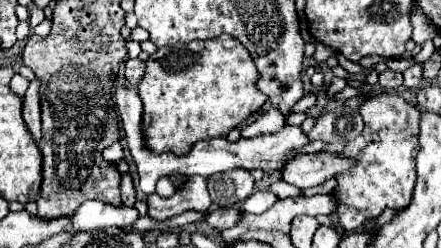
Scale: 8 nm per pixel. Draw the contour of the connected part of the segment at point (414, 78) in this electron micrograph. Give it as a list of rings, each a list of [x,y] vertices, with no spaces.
[[[415,64],[411,66],[409,70],[403,72],[405,76],[405,86],[411,88],[411,90],[419,90],[421,84],[423,84],[423,78],[421,78],[421,64]]]

